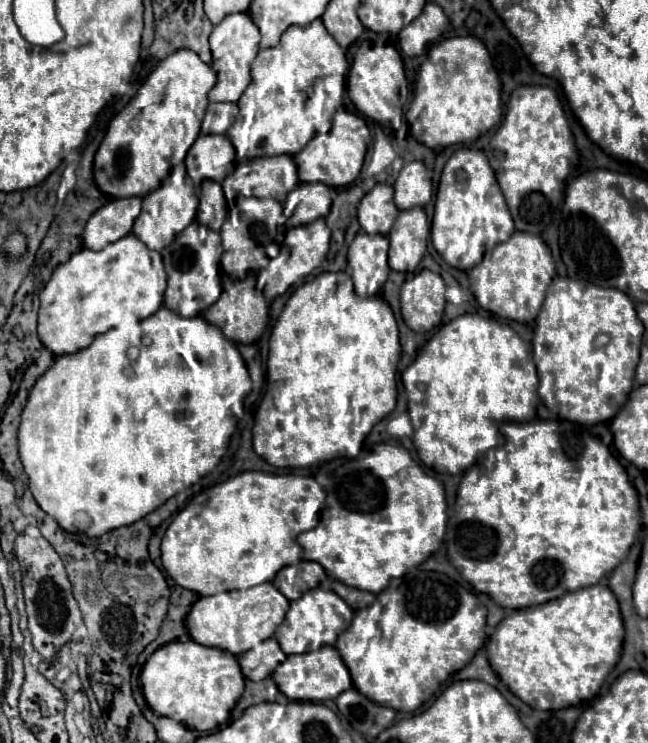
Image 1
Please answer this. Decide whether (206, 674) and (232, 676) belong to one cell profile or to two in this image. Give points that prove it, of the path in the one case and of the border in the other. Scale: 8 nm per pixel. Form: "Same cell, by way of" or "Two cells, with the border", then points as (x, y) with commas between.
Same cell, by way of (232, 674)

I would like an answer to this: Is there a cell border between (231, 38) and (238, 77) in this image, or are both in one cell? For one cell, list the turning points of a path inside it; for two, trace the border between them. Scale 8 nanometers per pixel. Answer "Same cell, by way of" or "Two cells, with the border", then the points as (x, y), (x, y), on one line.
Same cell, by way of (244, 70)

